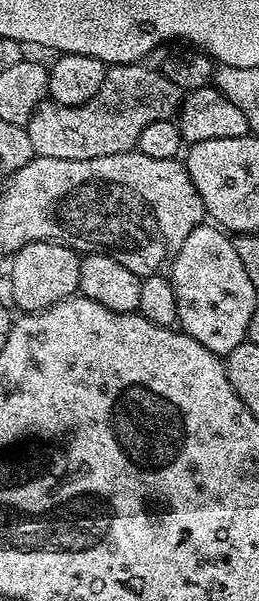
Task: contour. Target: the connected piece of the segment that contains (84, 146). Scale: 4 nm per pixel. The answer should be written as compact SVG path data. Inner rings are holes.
M195 55L181 61L175 56L169 57L163 68L164 73L159 68L150 68L147 62L116 63L107 68L101 90L97 90L97 94L93 94L93 98L84 104L65 106L45 98L37 110L33 110L25 125L36 156L88 160L132 151L138 145L141 130L145 130L149 122L172 119L176 111L177 105L173 103L171 95L171 77L167 76L191 68L191 72L195 72L195 88L204 87L203 64L207 64L211 56Z

